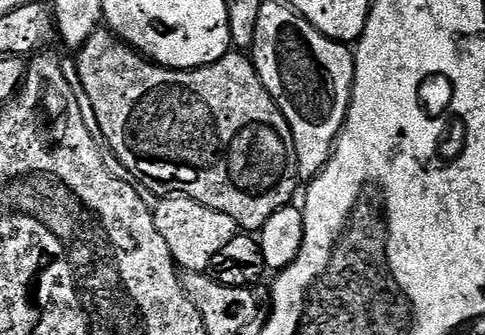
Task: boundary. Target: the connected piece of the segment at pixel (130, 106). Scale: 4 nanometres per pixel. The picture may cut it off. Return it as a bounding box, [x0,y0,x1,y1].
[74,27,298,231]

